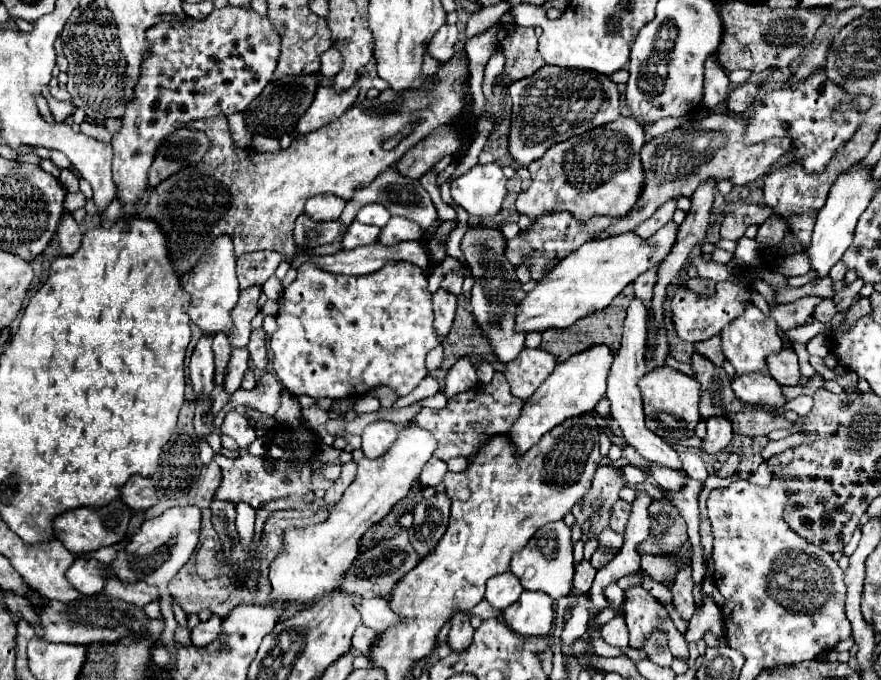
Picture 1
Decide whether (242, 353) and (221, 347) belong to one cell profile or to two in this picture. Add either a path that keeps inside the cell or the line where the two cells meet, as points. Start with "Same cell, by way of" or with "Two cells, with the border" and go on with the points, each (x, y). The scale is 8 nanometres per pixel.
Two cells, with the border (222, 387), (225, 370), (227, 364), (230, 362), (231, 354), (233, 353), (234, 349)

